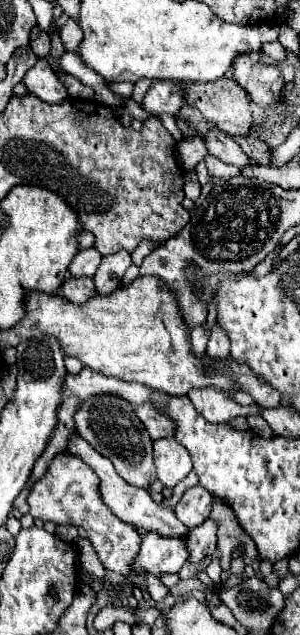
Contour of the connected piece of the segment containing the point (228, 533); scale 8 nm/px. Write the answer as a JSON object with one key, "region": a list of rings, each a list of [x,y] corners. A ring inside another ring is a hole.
{"region":[[[214,501],[214,509],[210,515],[214,521],[218,521],[220,529],[218,529],[218,551],[220,551],[220,559],[222,559],[222,569],[226,571],[230,565],[230,553],[234,547],[244,545],[244,561],[246,565],[252,565],[252,561],[258,557],[256,545],[254,541],[242,533],[236,515],[232,513],[230,505],[226,505],[224,501]]]}

